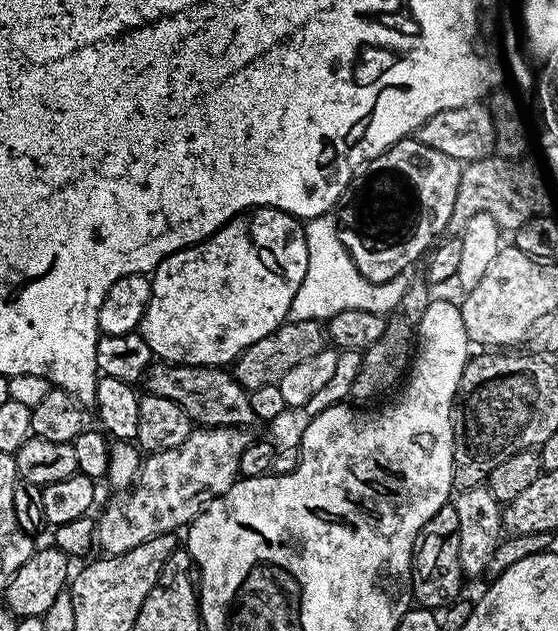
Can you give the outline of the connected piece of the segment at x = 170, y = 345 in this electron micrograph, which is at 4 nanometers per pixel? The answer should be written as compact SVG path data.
M259 208L251 216L237 215L208 240L171 253L156 266L150 277L152 294L139 332L161 361L173 365L227 366L246 347L285 324L290 303L298 287L302 287L307 262L304 225L297 218L281 209Z

